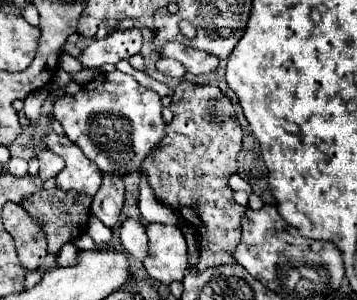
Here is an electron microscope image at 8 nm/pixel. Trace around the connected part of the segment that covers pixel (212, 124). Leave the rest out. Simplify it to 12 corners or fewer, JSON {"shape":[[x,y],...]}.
{"shape":[[183,80],[145,158],[195,228],[197,268],[235,262],[247,210],[227,184],[243,138],[221,88]]}

